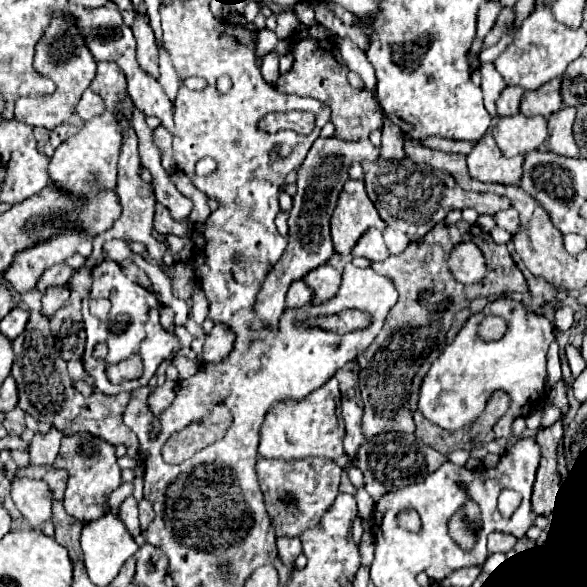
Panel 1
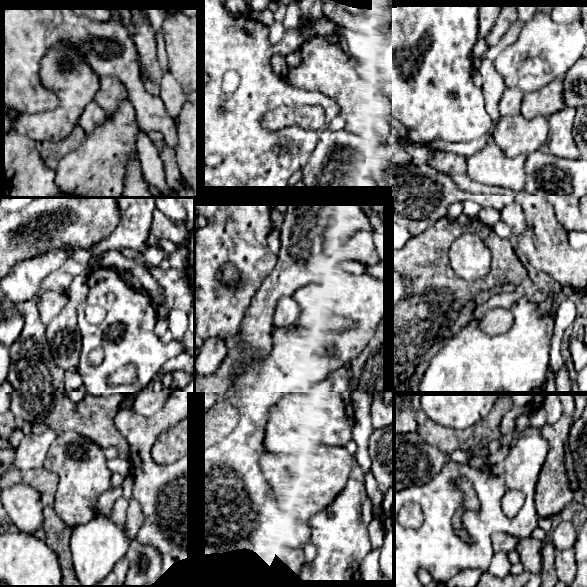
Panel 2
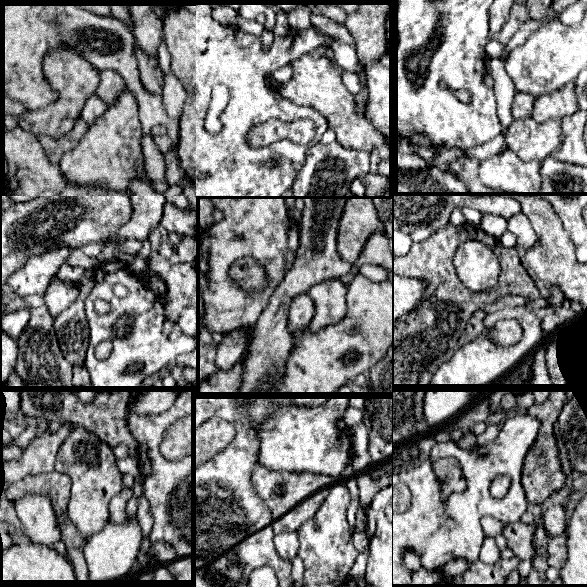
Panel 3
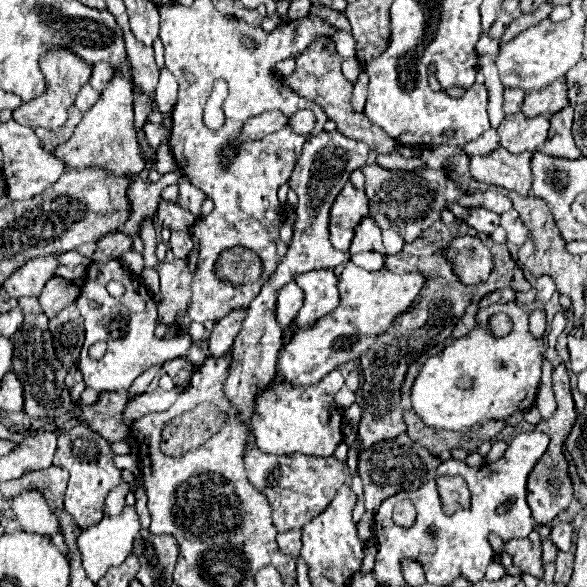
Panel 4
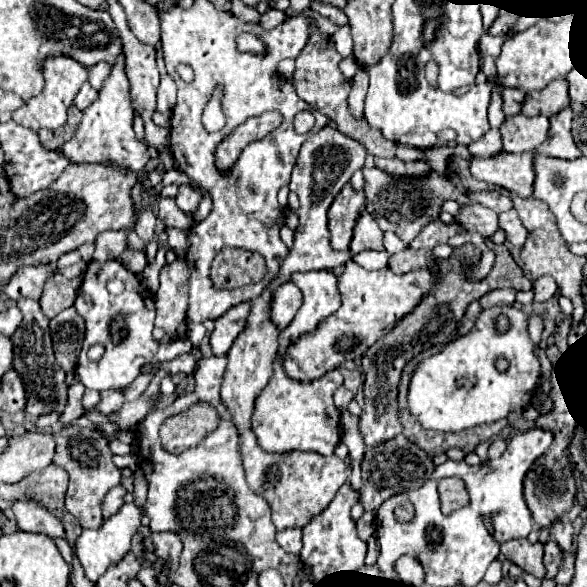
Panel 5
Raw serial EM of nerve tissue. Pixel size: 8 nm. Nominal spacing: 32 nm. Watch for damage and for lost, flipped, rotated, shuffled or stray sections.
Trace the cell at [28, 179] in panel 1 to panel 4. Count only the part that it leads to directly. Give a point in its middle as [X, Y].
[28, 170]

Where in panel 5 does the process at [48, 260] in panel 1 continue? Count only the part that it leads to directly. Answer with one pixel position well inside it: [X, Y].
[29, 283]

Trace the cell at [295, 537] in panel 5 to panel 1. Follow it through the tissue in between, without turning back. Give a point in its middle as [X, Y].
[288, 548]

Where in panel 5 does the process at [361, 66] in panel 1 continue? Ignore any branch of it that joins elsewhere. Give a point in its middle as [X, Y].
[343, 39]

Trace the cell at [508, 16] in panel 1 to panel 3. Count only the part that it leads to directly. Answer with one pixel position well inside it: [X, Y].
[520, 14]

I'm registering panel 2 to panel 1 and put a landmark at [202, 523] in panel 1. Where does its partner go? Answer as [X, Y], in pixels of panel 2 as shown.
[210, 521]

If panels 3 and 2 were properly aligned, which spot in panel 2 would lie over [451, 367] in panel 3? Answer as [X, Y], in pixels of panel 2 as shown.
[444, 355]

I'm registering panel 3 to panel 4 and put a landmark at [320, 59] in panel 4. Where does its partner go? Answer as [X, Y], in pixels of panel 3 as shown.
[319, 67]

